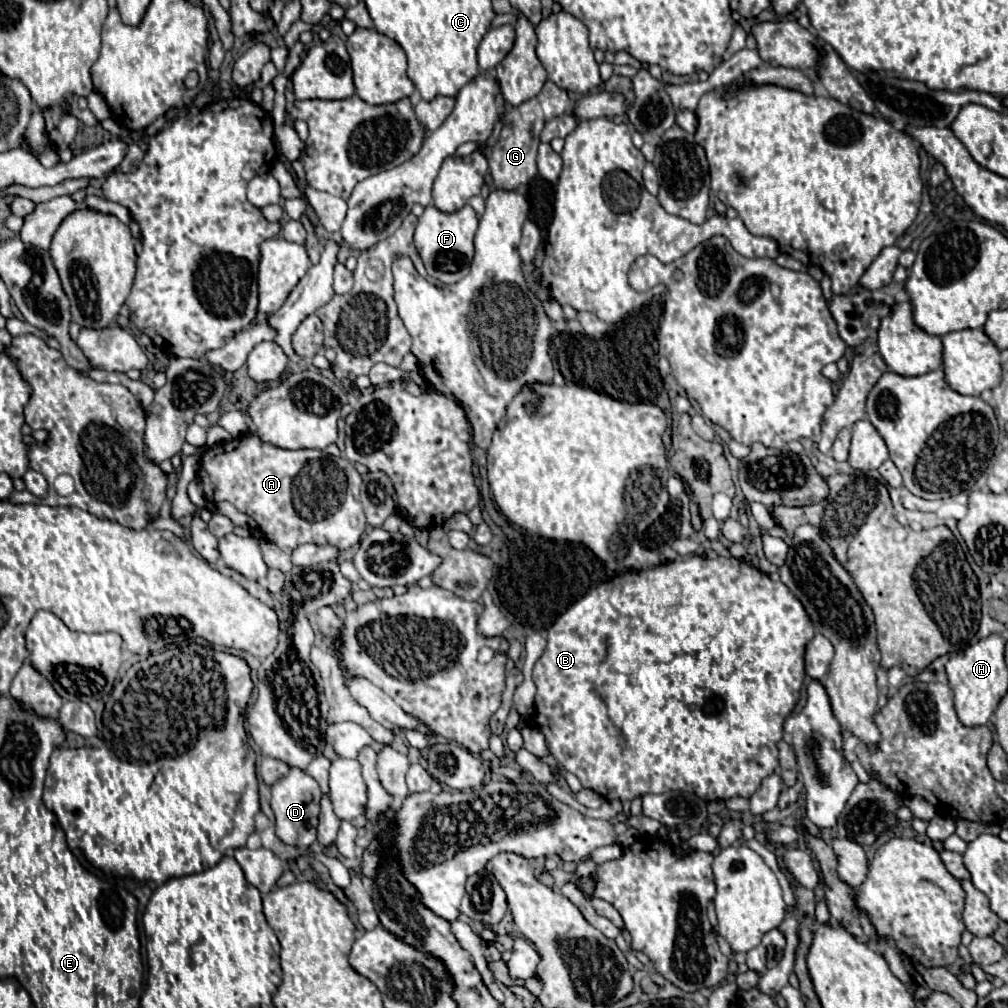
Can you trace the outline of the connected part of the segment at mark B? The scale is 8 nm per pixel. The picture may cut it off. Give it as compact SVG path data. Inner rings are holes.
M689 556L687 560L675 560L675 562L659 564L649 570L639 570L639 572L631 570L621 576L615 576L599 584L581 600L577 600L549 628L547 648L533 668L533 682L537 686L537 694L535 694L535 714L533 714L531 726L545 736L547 750L549 750L549 754L543 756L541 760L551 768L553 774L557 774L563 768L575 774L581 780L583 788L589 788L607 800L631 802L637 796L663 794L671 788L695 792L707 802L729 800L735 796L751 798L753 792L759 788L761 780L773 774L779 764L777 742L783 738L785 718L793 712L799 700L799 691L805 677L805 644L811 638L813 638L813 624L805 608L801 606L801 602L789 592L789 588L785 588L785 584L773 582L767 574L749 566L745 560L721 558L721 556L715 560L709 560L703 556ZM597 694L601 696L603 706L605 706L603 710L607 712L609 718L603 712L601 714L597 712Z

